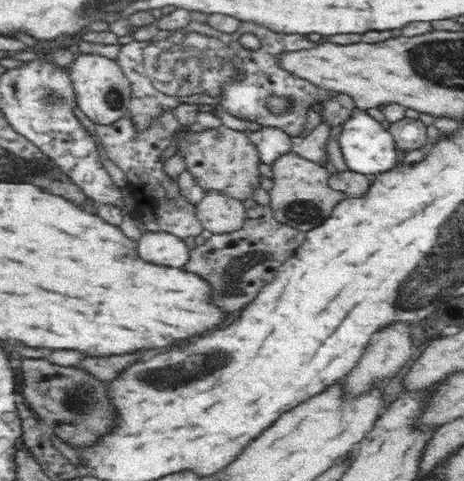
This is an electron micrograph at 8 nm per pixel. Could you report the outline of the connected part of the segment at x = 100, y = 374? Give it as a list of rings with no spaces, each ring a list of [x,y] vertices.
[[[150,350],[146,354],[134,354],[134,358],[130,358],[130,354],[122,358],[82,358],[80,362],[77,362],[76,367],[100,382],[109,382],[116,378],[116,374],[122,368],[140,360],[146,362],[146,358],[152,358],[152,356],[156,356],[156,350]]]

